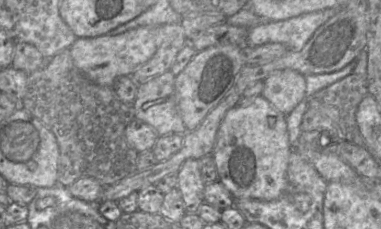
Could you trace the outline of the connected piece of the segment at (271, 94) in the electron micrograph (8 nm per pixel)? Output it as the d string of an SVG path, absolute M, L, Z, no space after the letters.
M295 70L274 72L263 83L261 96L285 116L307 99L306 77Z

